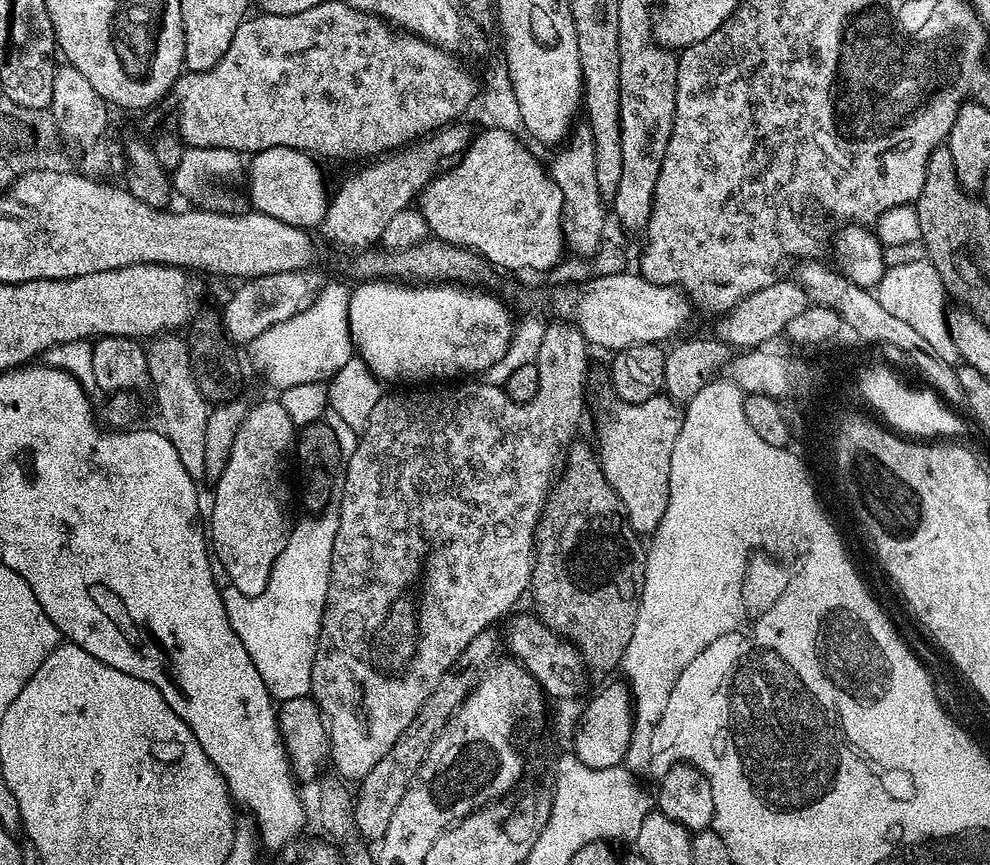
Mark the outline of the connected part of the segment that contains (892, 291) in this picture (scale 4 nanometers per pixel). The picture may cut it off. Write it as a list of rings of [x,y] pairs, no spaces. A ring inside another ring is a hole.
[[[923,258],[906,262],[904,265],[885,267],[879,282],[876,283],[874,294],[878,302],[882,302],[883,308],[894,314],[894,318],[908,323],[935,356],[942,358],[942,362],[955,365],[960,360],[958,350],[954,346],[954,338],[948,329],[946,307],[944,308],[944,300],[946,301],[944,283],[930,261]]]

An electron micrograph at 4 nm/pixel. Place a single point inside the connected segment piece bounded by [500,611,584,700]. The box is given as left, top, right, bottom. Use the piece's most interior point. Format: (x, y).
(554, 663)

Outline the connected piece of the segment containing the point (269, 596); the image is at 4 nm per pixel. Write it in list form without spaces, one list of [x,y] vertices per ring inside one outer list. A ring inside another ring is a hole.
[[[332,510],[325,516],[308,516],[300,525],[293,527],[288,534],[288,541],[278,554],[274,566],[270,570],[270,582],[266,582],[266,590],[257,596],[247,596],[231,586],[223,589],[224,609],[228,615],[234,634],[250,654],[251,661],[262,676],[273,701],[307,696],[312,689],[313,656],[316,643],[320,637],[320,623],[324,613],[324,603],[328,597],[328,579],[332,565],[334,538],[338,534],[339,511]]]

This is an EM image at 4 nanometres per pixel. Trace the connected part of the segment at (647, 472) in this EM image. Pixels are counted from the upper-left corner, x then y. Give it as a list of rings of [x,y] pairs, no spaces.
[[[665,394],[651,396],[641,404],[611,403],[607,405],[600,400],[596,404],[596,420],[600,423],[600,429],[596,432],[596,440],[600,443],[600,448],[598,447],[600,468],[604,471],[604,477],[610,482],[614,494],[620,499],[627,527],[631,531],[633,528],[638,535],[647,537],[656,531],[662,514],[666,514],[670,486],[670,458],[674,454],[674,442],[680,433],[682,412],[677,401]]]

